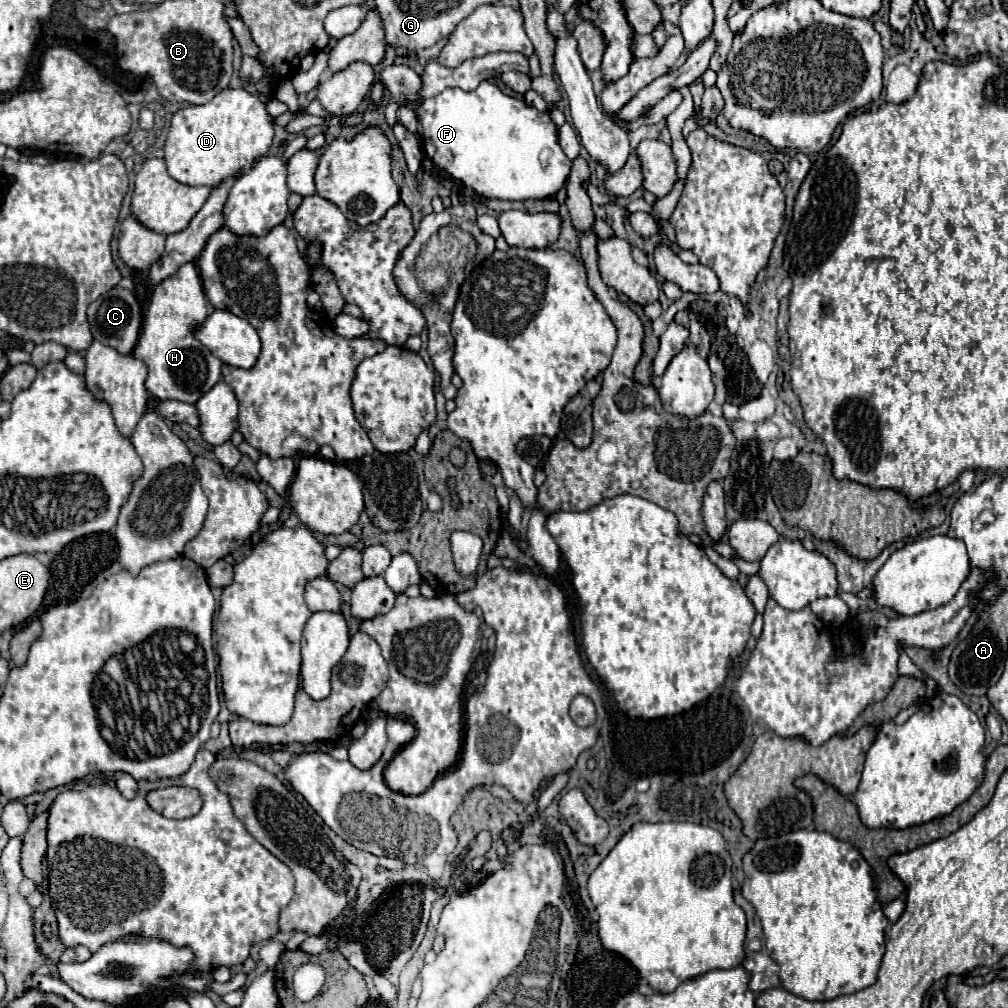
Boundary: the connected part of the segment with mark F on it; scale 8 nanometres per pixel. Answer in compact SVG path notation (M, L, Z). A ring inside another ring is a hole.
M482 81L474 91L462 91L458 87L452 87L452 89L446 89L442 91L440 95L432 97L432 99L426 99L418 111L416 111L418 119L420 119L420 125L422 125L422 141L424 141L424 151L426 155L434 161L436 167L444 169L446 173L450 173L454 179L462 181L466 187L474 189L478 195L482 197L488 197L488 199L508 199L508 201L526 201L526 199L548 199L548 197L556 197L556 193L564 187L566 179L568 179L568 171L570 171L570 159L566 157L566 153L562 151L560 143L558 143L558 127L554 125L554 121L550 119L550 113L540 113L538 109L526 105L522 99L516 99L516 97L510 97L510 95L504 95L496 85L488 83L488 81Z

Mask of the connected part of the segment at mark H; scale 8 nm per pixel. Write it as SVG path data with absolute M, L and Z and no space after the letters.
M184 263L152 293L142 333L132 355L146 363L146 389L154 397L176 399L194 405L222 379L222 361L216 359L196 337L192 337L192 329L196 329L206 317L206 297L194 263Z

